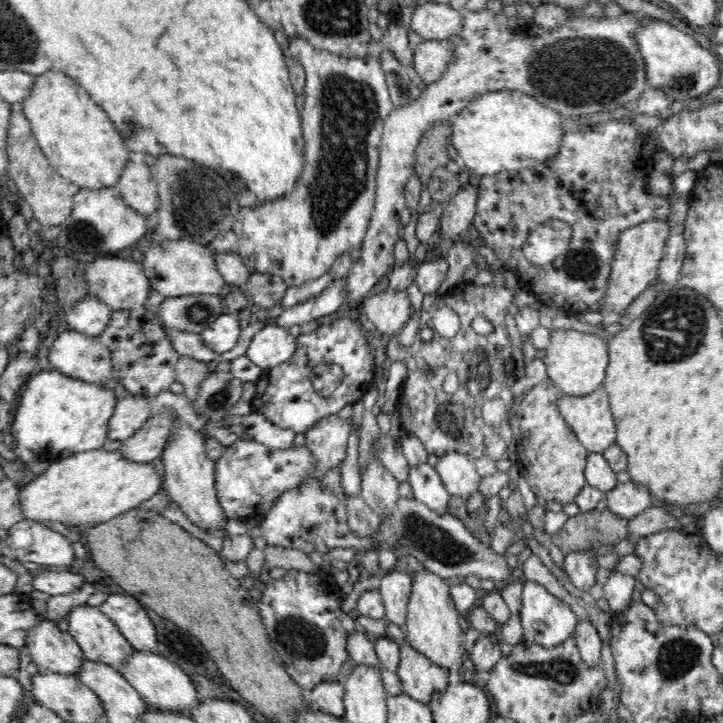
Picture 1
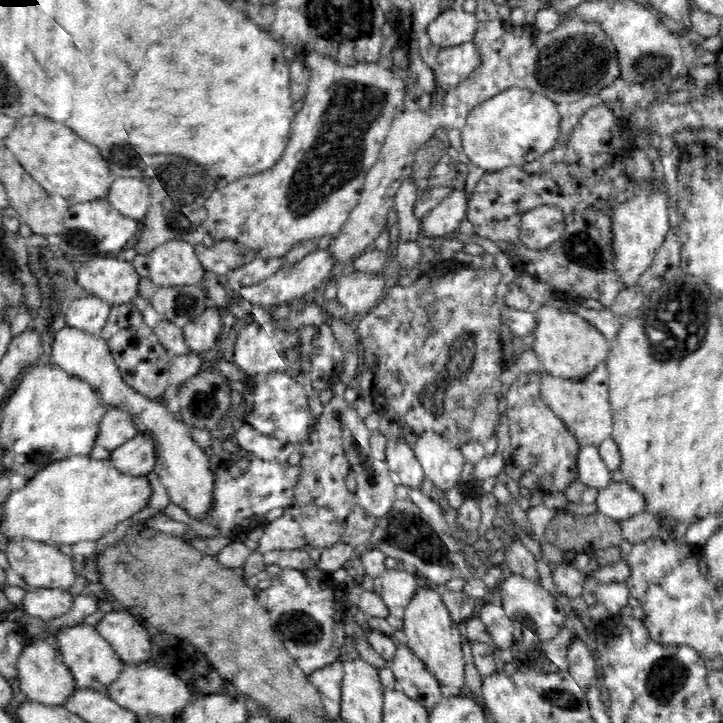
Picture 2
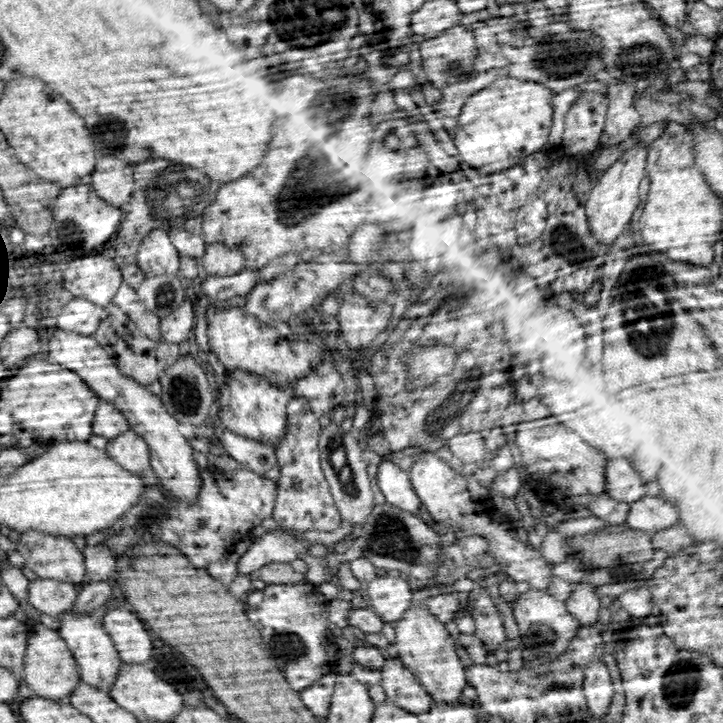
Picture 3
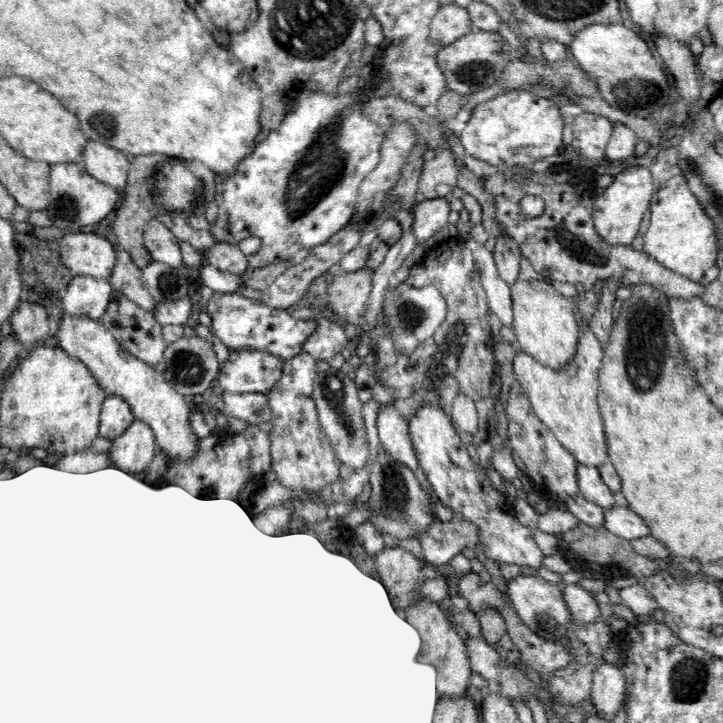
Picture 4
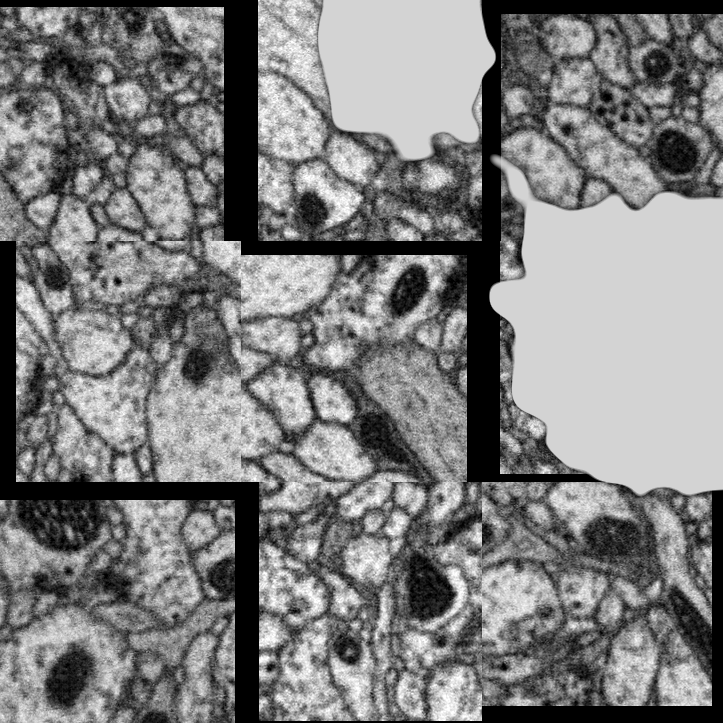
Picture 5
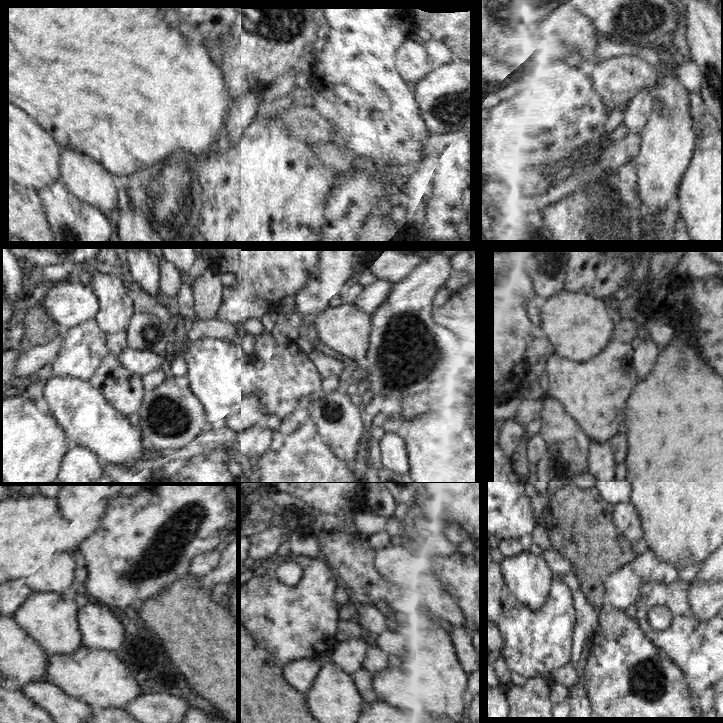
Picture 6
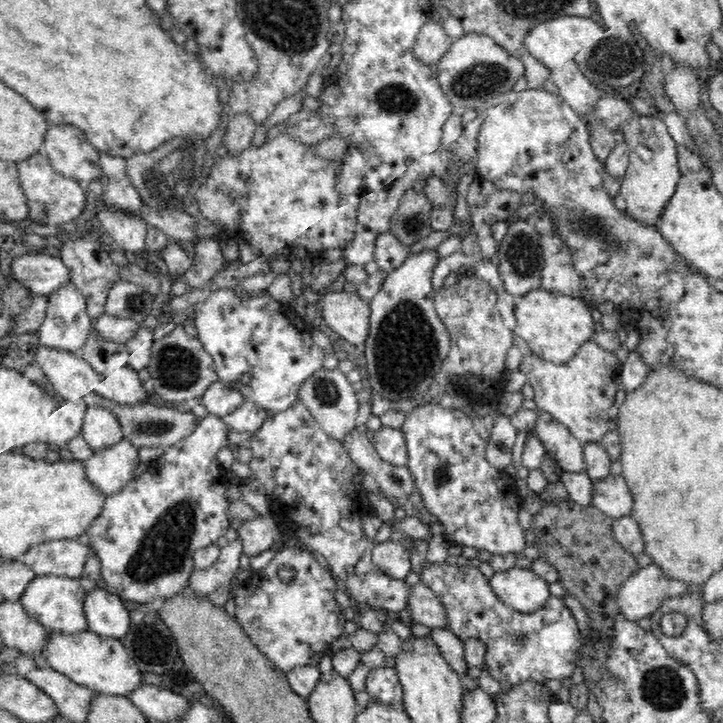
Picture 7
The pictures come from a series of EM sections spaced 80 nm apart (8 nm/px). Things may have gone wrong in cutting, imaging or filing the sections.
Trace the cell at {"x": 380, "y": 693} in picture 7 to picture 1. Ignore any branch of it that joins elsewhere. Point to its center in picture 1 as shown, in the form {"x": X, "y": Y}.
{"x": 421, "y": 681}

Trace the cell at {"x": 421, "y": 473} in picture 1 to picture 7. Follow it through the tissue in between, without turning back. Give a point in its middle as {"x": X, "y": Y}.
{"x": 390, "y": 444}

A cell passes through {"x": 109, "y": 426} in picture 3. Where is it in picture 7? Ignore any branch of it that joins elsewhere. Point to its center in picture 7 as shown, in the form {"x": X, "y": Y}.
{"x": 101, "y": 431}

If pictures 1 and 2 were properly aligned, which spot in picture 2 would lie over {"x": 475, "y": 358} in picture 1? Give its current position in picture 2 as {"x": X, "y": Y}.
{"x": 463, "y": 339}

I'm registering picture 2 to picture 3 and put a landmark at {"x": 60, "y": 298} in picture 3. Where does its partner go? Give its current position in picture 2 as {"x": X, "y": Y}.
{"x": 68, "y": 293}

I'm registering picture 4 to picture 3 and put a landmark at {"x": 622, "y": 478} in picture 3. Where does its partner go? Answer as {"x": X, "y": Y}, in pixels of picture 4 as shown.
{"x": 598, "y": 487}

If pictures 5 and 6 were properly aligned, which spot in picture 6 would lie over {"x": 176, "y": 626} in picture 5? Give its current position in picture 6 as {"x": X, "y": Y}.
{"x": 394, "y": 155}

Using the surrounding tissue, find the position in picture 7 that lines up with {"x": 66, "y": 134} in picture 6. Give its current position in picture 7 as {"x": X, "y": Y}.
{"x": 65, "y": 118}

